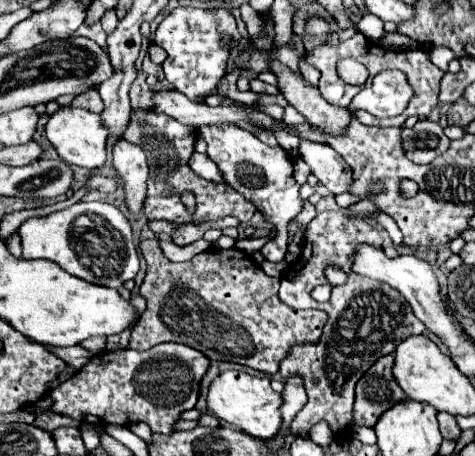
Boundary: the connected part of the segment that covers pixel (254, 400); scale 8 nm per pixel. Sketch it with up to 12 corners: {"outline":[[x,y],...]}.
{"outline":[[222,372],[208,408],[254,438],[280,430],[270,378]]}

